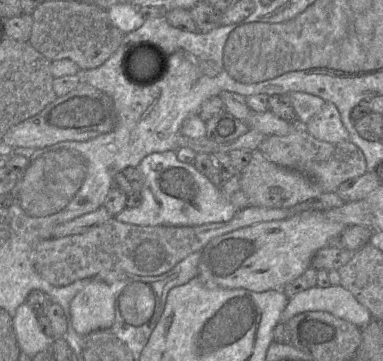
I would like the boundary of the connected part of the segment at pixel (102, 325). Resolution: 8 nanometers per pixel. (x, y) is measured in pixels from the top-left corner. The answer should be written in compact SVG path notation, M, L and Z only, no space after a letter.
M91 279L70 303L74 330L86 335L109 329L115 320L115 299L110 286L100 279Z

